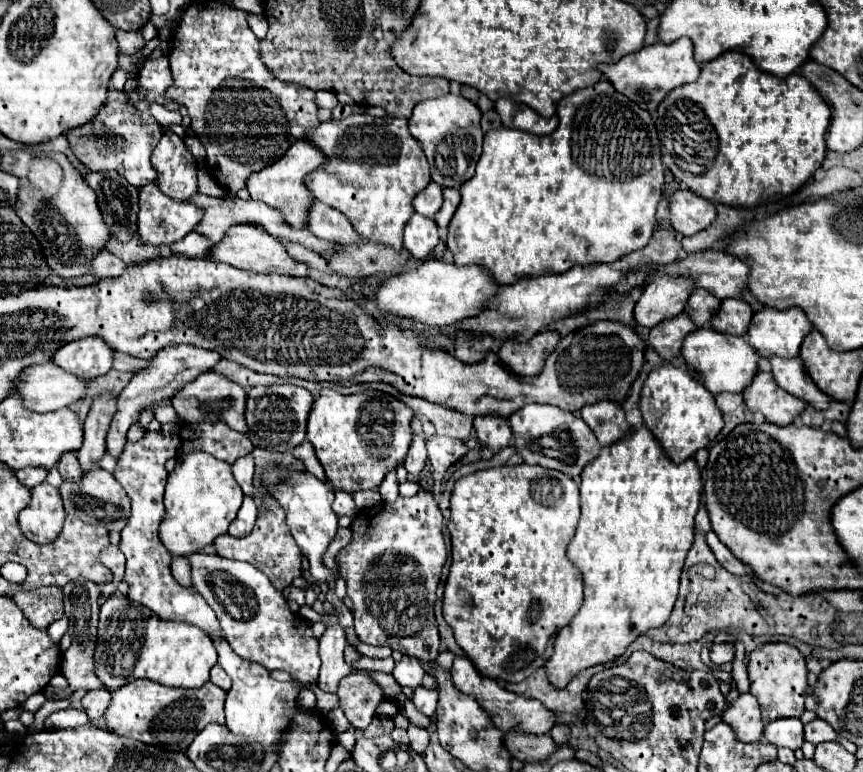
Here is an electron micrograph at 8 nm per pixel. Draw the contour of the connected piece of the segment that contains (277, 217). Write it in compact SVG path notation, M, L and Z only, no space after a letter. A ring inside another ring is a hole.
M193 194L189 198L191 202L195 202L197 206L203 206L205 210L205 216L203 216L203 222L199 222L199 226L195 226L195 230L199 230L201 234L207 234L207 238L211 238L211 242L221 242L221 238L229 232L231 226L237 226L237 224L259 224L263 226L269 234L277 236L277 238L283 238L283 240L289 240L289 242L299 242L303 244L305 248L309 248L311 252L315 254L333 254L333 244L331 242L325 242L321 238L317 238L315 234L311 234L309 228L301 228L301 230L295 230L293 226L289 226L285 222L285 218L279 214L279 210L263 204L263 202L255 202L255 200L239 200L239 198L211 198L211 196L203 196L203 194Z

